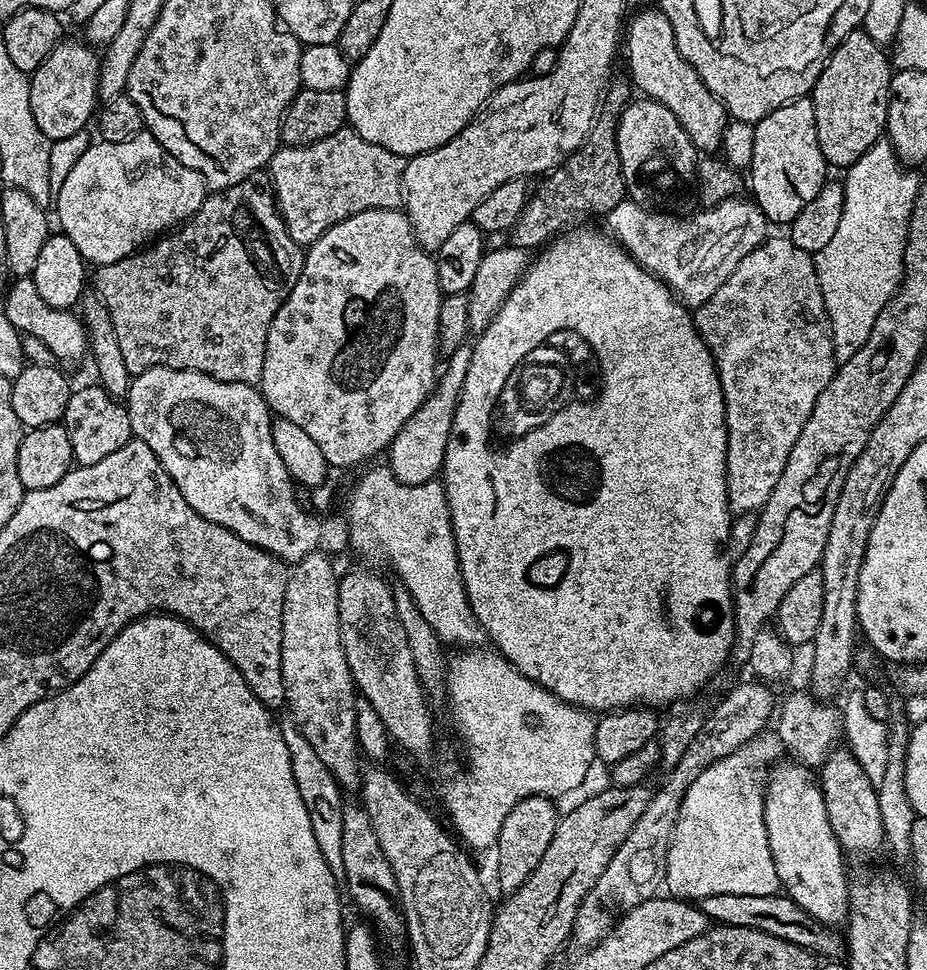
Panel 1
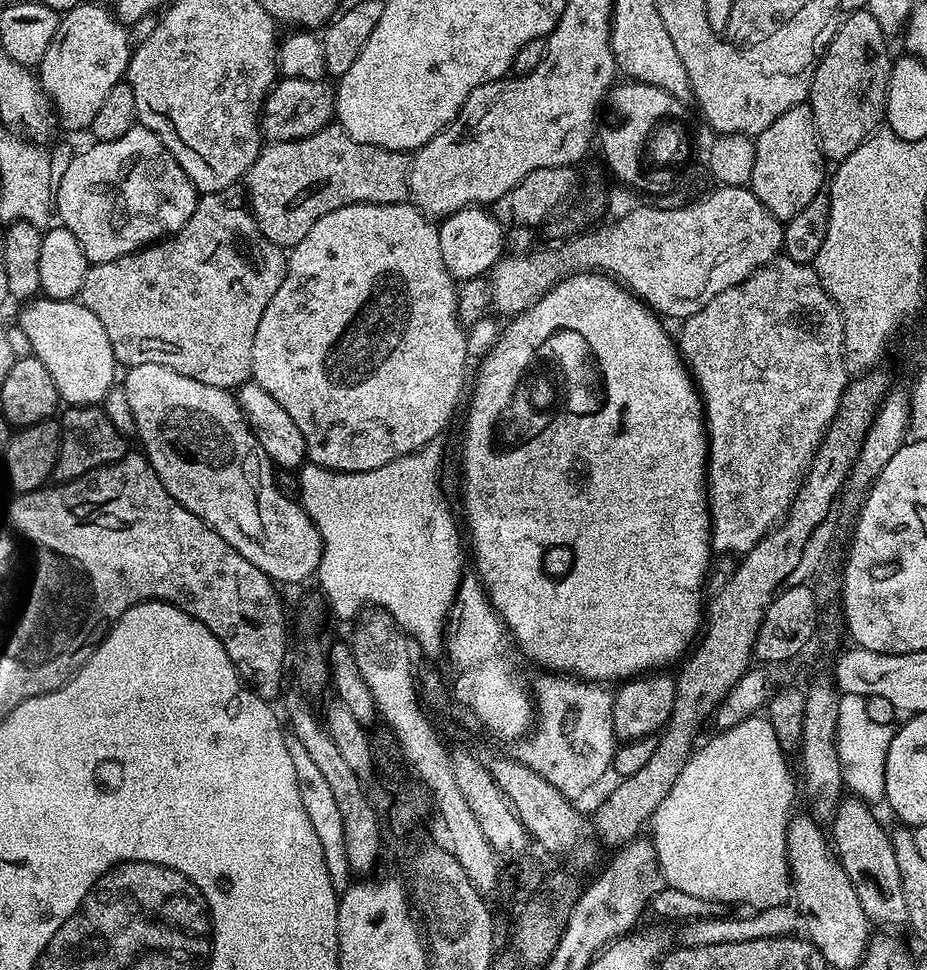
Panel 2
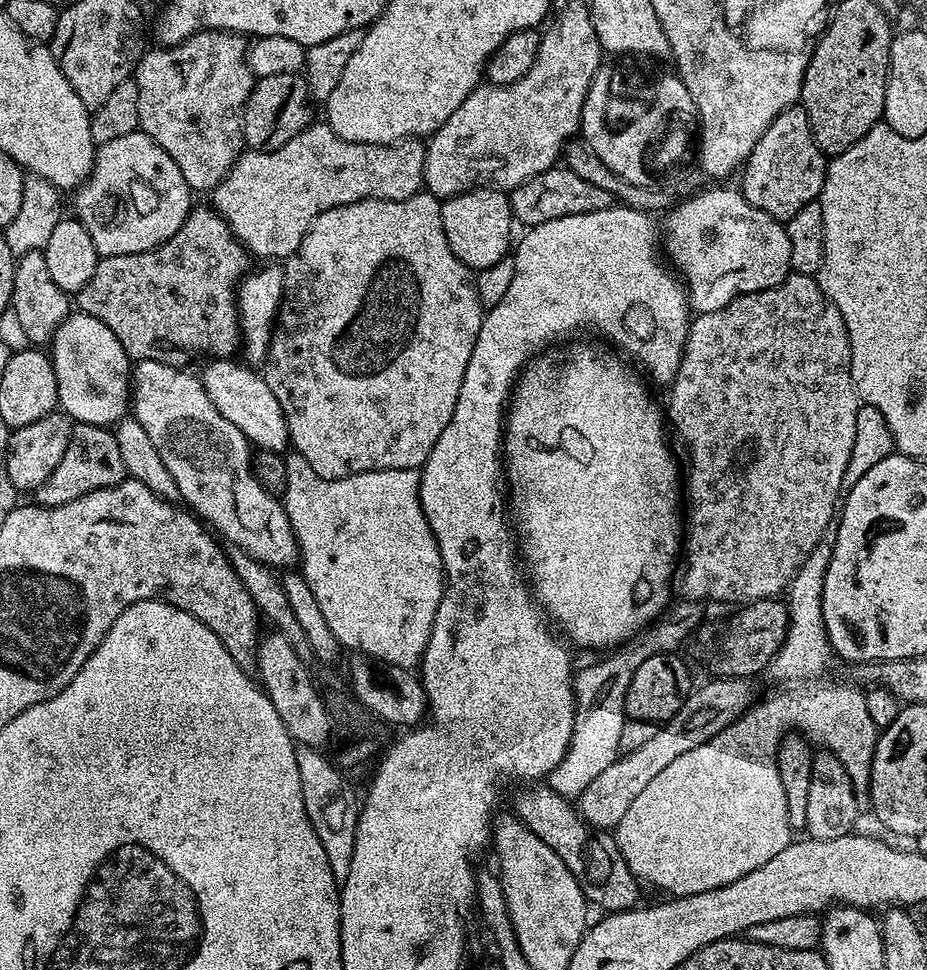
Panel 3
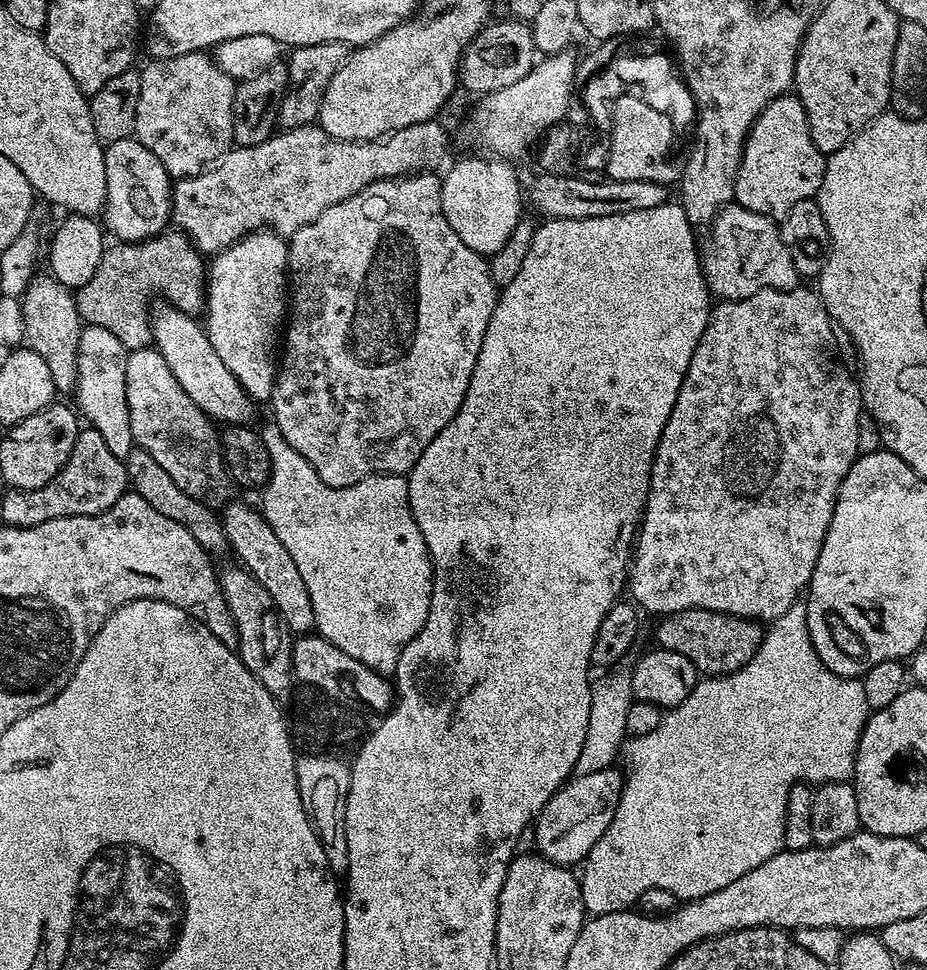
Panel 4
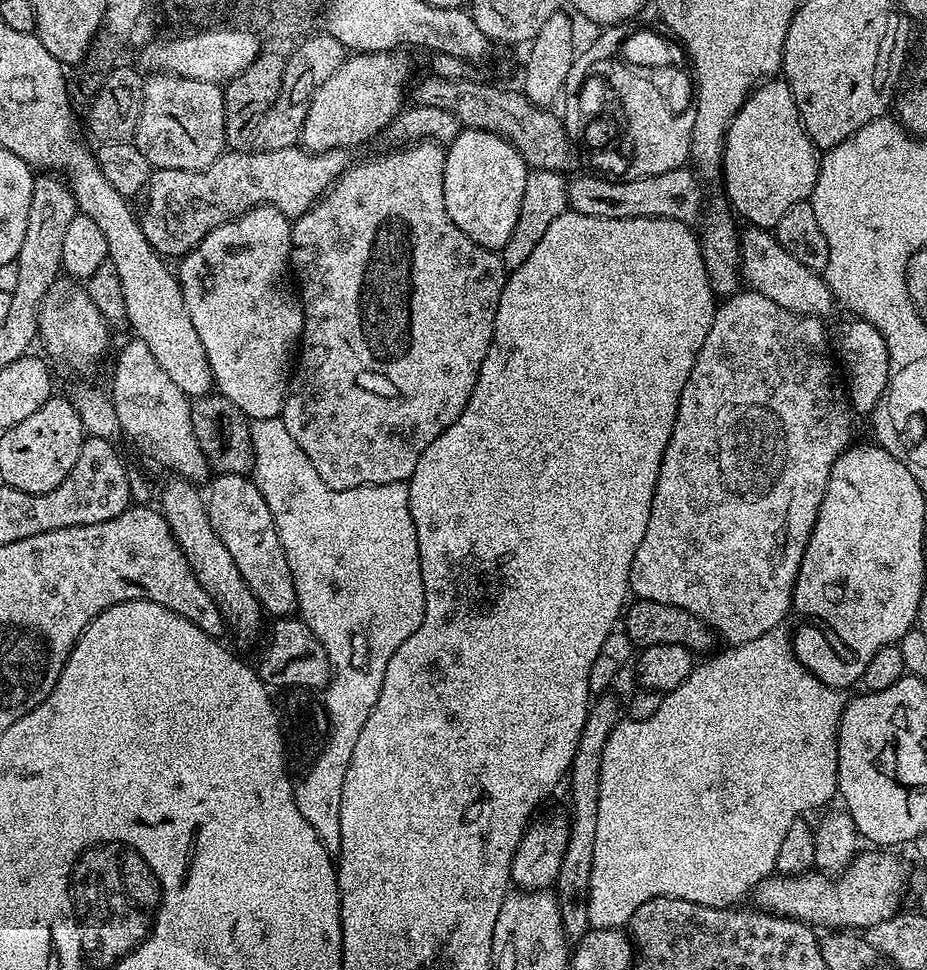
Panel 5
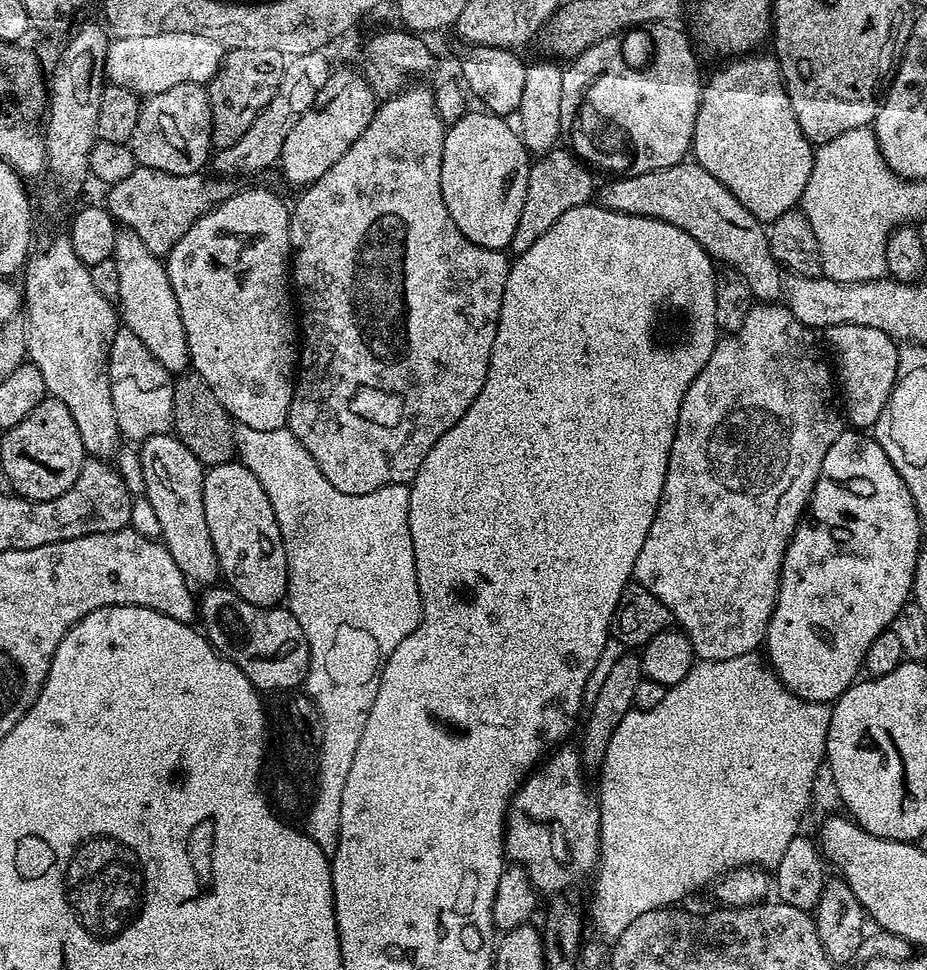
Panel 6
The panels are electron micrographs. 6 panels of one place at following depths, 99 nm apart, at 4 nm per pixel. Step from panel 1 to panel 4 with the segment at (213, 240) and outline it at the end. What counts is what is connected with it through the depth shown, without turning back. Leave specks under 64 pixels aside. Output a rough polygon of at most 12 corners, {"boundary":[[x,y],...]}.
{"boundary":[[179,230],[105,247],[81,321],[152,344],[151,296],[196,314],[206,260]]}

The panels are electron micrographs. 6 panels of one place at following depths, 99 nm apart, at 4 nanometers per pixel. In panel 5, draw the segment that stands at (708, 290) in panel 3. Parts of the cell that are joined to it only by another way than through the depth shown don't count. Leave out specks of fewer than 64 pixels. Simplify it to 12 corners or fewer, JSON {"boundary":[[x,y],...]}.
{"boundary":[[771,231],[739,233],[742,280],[800,316],[828,318],[832,291]]}

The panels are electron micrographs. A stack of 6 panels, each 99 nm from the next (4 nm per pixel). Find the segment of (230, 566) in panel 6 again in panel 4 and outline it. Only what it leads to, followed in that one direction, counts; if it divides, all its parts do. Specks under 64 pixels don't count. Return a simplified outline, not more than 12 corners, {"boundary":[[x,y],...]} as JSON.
{"boundary":[[223,505],[228,547],[293,634],[315,629],[310,590],[263,511]]}

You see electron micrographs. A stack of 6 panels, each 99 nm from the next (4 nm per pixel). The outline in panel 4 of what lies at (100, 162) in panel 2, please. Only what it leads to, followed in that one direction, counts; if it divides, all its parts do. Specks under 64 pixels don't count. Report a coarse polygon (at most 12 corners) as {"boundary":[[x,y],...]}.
{"boundary":[[135,138],[104,149],[102,224],[120,242],[159,236],[173,177]]}

